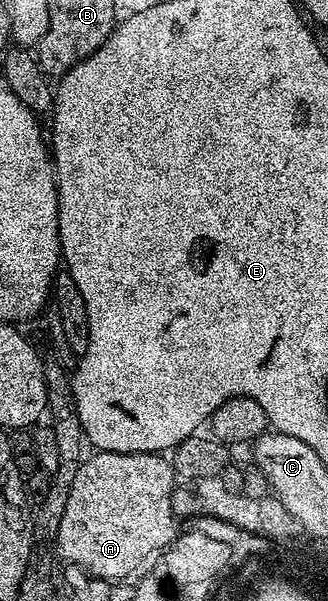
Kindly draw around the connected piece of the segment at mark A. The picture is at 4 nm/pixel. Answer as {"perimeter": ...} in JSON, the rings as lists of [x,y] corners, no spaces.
{"perimeter":[[[96,452],[93,455],[93,458],[85,457],[80,463],[62,514],[54,550],[59,557],[61,554],[65,558],[63,561],[67,565],[76,565],[94,578],[115,580],[134,573],[143,558],[151,559],[159,555],[177,539],[178,519],[172,511],[172,494],[176,491],[177,475],[173,463],[160,454]]]}

